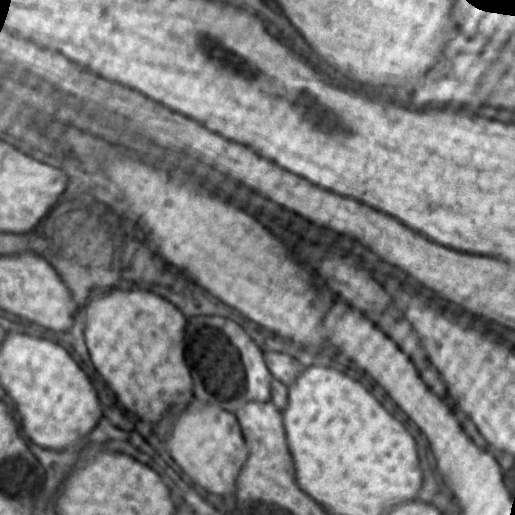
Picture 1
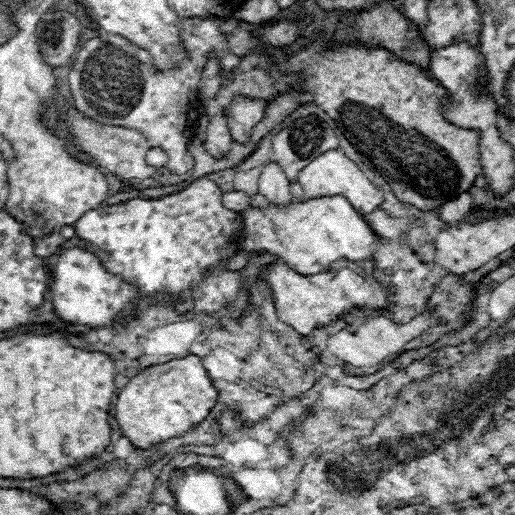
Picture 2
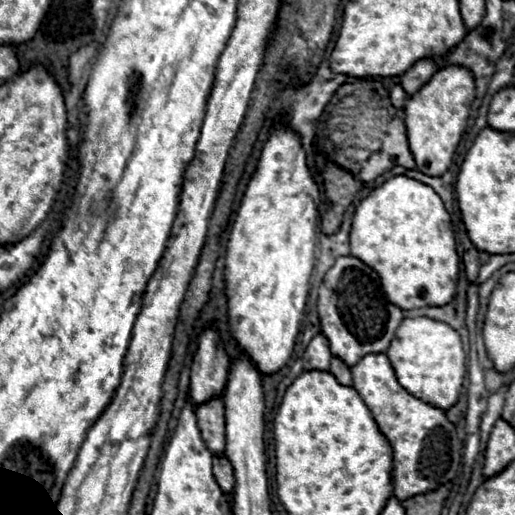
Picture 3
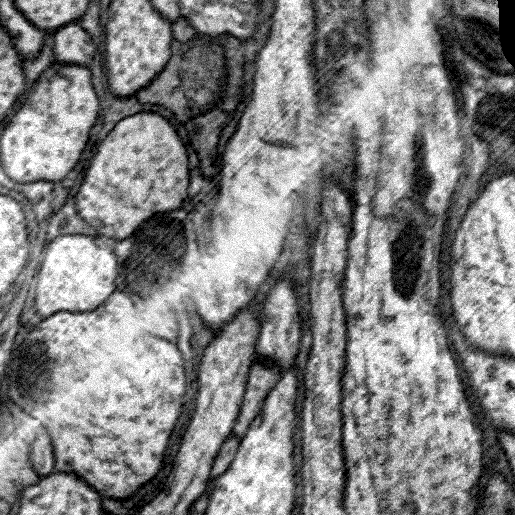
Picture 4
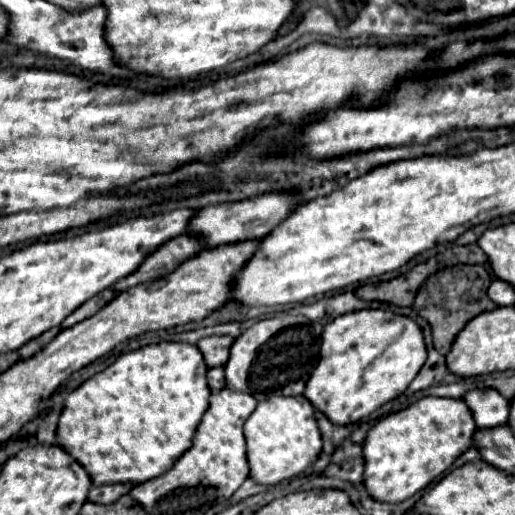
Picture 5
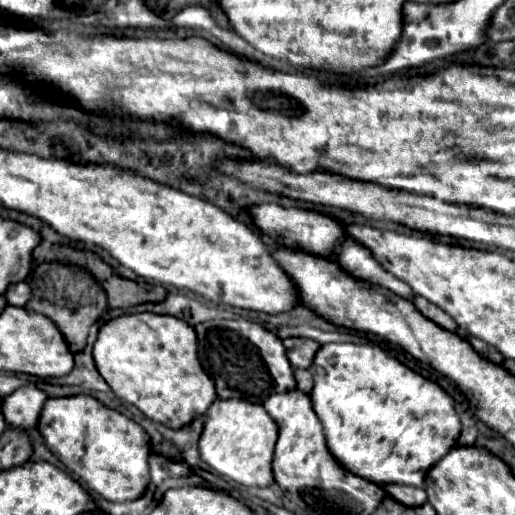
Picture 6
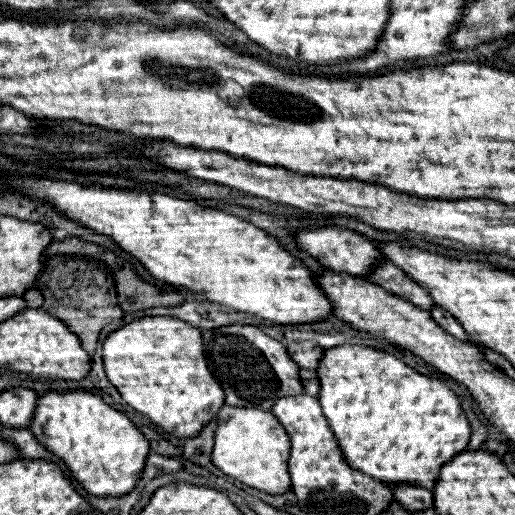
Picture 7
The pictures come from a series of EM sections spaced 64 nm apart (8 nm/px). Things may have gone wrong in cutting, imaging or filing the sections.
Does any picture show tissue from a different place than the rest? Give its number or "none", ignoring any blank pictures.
2

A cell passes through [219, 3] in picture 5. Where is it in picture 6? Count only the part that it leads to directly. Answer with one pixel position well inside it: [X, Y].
[330, 9]

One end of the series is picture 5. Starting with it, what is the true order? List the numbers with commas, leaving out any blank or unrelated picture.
5, 6, 4, 7, 1, 3

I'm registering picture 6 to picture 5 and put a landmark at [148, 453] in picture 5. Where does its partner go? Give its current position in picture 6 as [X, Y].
[366, 453]

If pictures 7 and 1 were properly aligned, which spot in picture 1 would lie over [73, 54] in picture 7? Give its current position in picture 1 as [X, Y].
[131, 14]

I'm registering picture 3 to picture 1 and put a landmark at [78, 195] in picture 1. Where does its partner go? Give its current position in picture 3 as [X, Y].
[336, 85]

